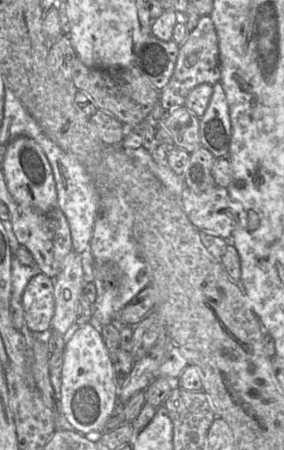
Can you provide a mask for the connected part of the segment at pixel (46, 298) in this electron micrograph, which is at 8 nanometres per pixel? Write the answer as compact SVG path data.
M38 272L22 295L25 327L33 333L48 332L54 316L54 279Z

